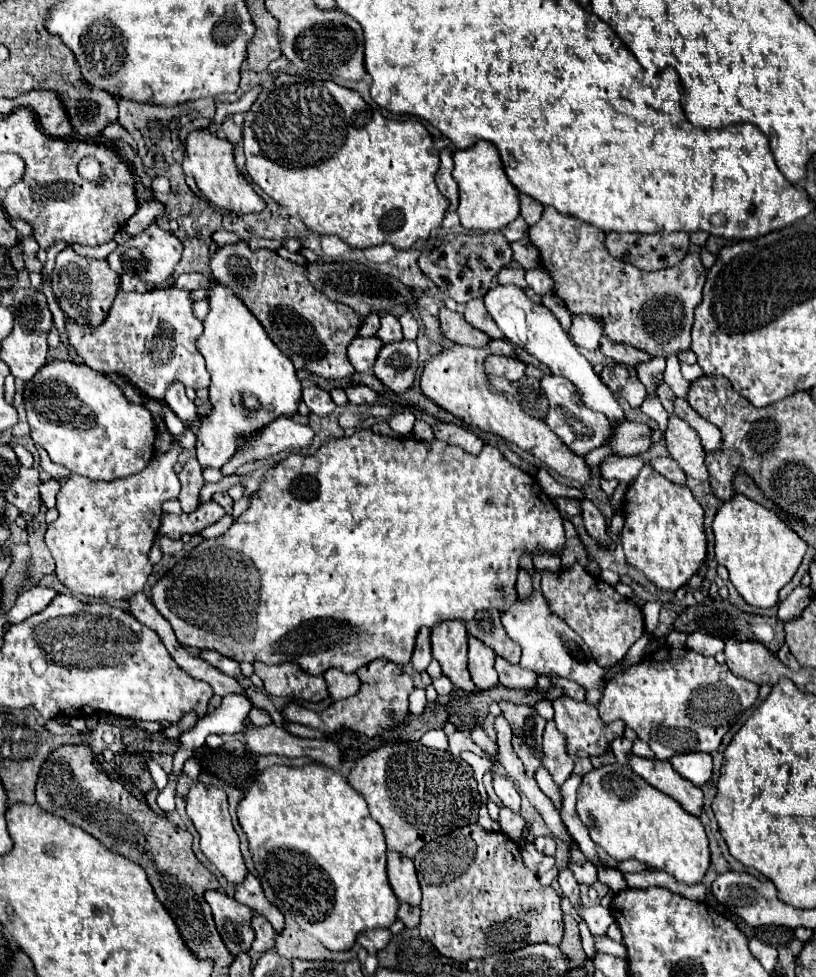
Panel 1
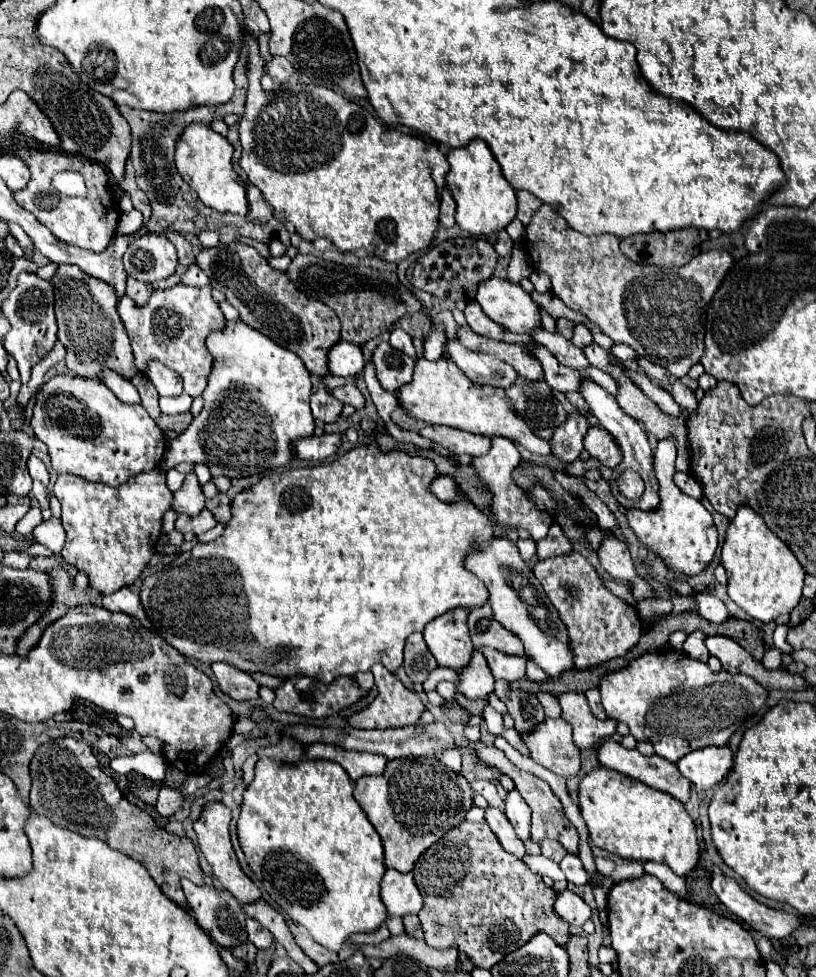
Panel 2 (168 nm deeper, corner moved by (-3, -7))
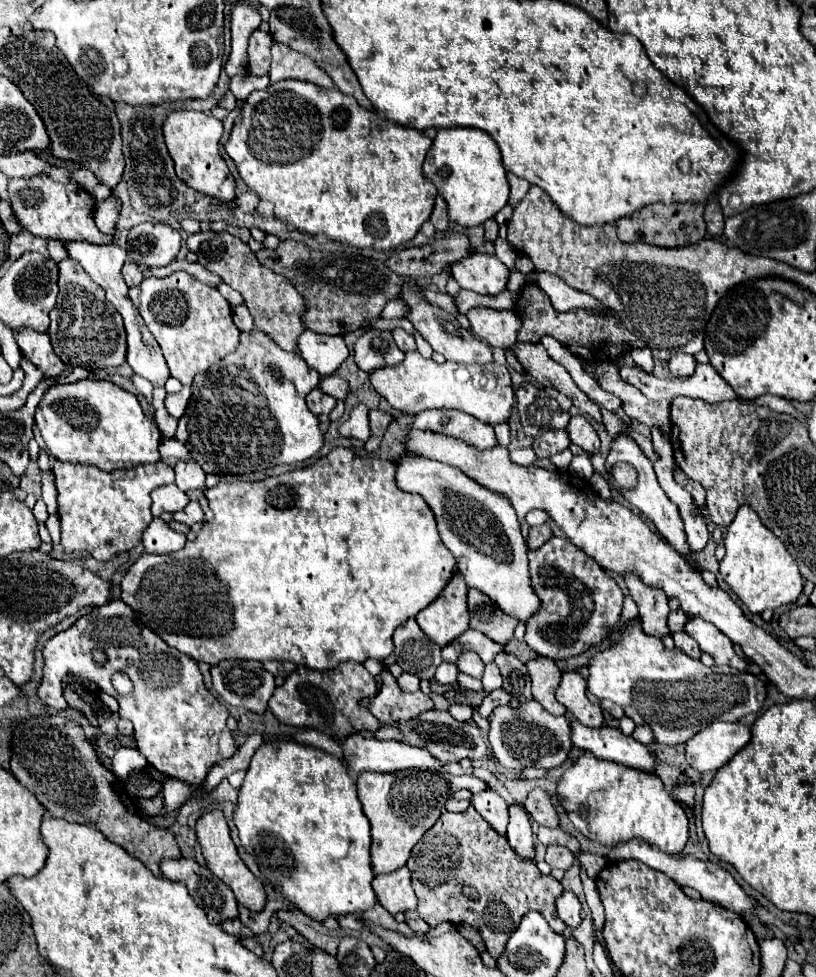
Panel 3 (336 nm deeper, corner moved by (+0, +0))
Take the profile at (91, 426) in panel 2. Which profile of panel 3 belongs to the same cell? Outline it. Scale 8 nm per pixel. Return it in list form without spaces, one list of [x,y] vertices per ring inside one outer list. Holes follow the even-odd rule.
[[[80,380],[52,386],[36,408],[34,420],[42,432],[48,452],[60,462],[94,464],[112,472],[160,460],[160,430],[146,418],[134,394],[108,380]]]

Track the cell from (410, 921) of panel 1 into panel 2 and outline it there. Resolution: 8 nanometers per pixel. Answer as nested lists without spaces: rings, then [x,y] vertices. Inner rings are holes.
[[[407,915],[407,917],[403,917],[403,925],[405,925],[405,933],[407,933],[409,937],[423,939],[423,929],[421,929],[421,923],[419,923],[419,917],[417,917],[417,915]]]

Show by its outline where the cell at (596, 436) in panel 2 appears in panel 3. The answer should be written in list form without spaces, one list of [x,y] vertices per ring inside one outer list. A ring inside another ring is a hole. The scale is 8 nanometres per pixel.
[[[572,416],[566,426],[566,432],[568,432],[568,438],[572,440],[572,444],[584,448],[588,454],[598,452],[600,438],[598,438],[596,430],[592,428],[592,424],[584,416]]]

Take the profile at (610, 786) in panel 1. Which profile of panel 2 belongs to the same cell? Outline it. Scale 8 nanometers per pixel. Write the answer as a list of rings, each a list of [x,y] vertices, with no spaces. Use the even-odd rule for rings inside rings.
[[[597,767],[587,773],[579,785],[581,815],[591,833],[593,845],[619,855],[627,861],[657,861],[685,877],[699,863],[699,841],[693,819],[687,815],[681,801],[671,795],[651,789],[623,773],[607,767]]]

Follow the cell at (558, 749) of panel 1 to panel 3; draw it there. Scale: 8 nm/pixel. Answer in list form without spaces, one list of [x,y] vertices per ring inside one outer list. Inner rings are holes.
[[[530,700],[518,708],[512,706],[496,706],[488,716],[490,732],[488,744],[492,756],[506,768],[520,770],[528,766],[536,768],[556,768],[566,760],[568,750],[572,748],[570,742],[570,720],[566,716],[552,716],[548,714],[540,702]]]

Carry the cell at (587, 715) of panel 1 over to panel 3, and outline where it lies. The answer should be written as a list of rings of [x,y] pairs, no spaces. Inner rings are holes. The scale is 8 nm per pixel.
[[[564,672],[560,686],[556,688],[556,700],[562,702],[568,712],[588,728],[600,728],[604,724],[602,708],[592,704],[586,696],[586,680],[578,672]]]

